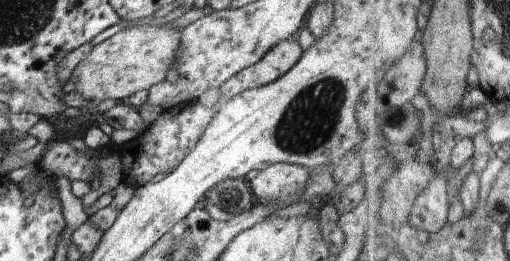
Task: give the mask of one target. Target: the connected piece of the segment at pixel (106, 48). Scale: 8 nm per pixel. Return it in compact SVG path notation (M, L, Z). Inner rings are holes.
M143 25L119 31L110 39L94 46L73 70L76 91L84 99L115 99L125 102L131 95L166 80L177 51L180 50L181 30L165 25Z

